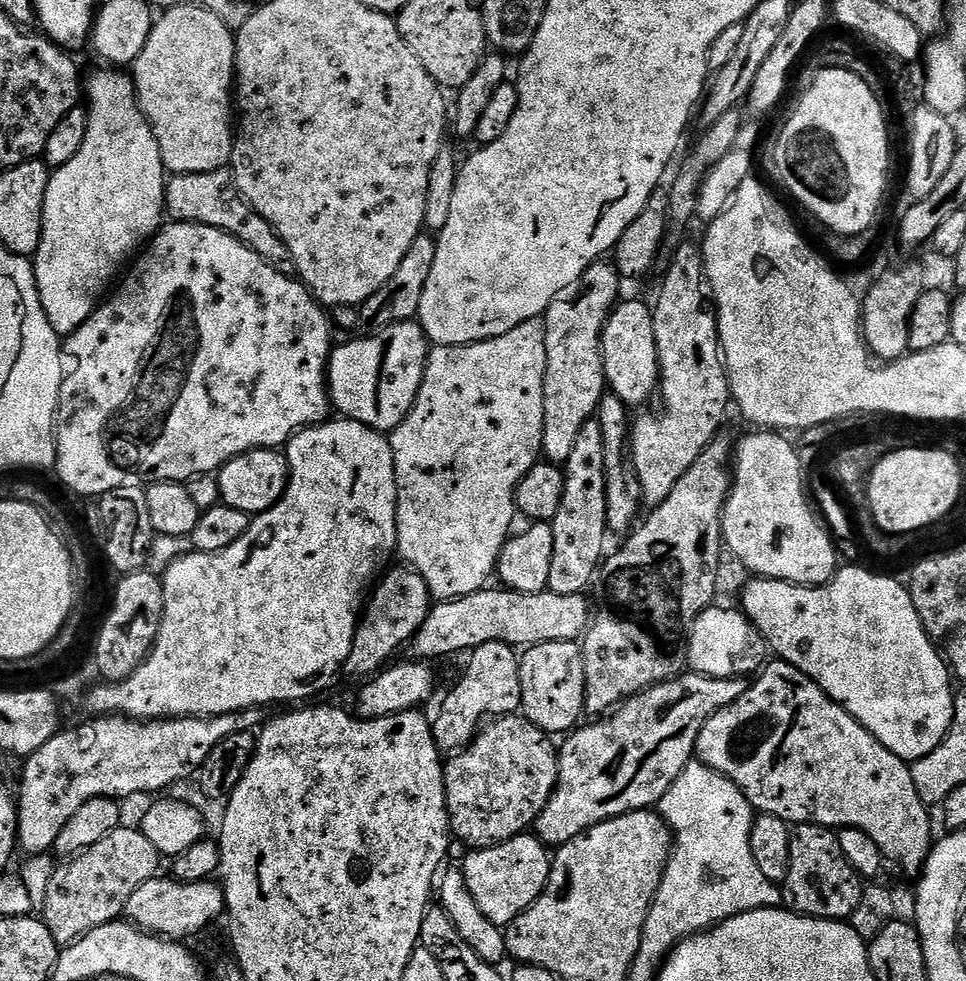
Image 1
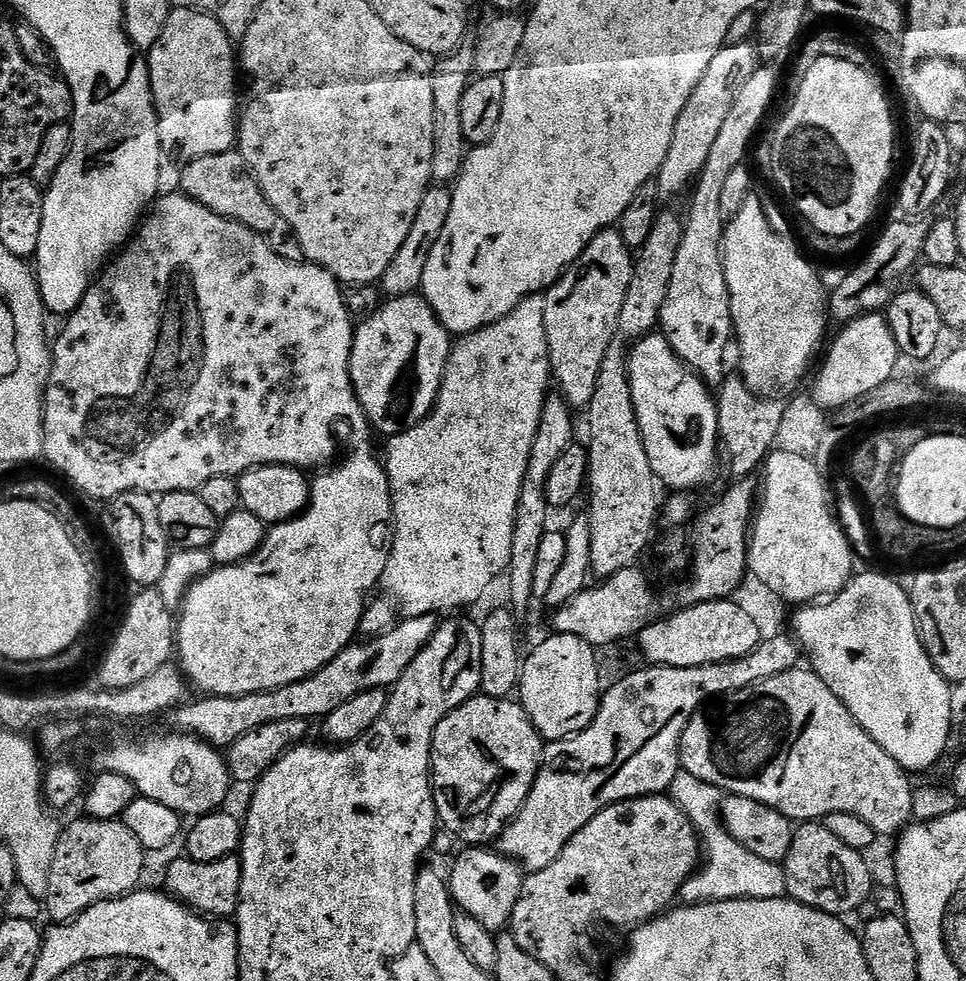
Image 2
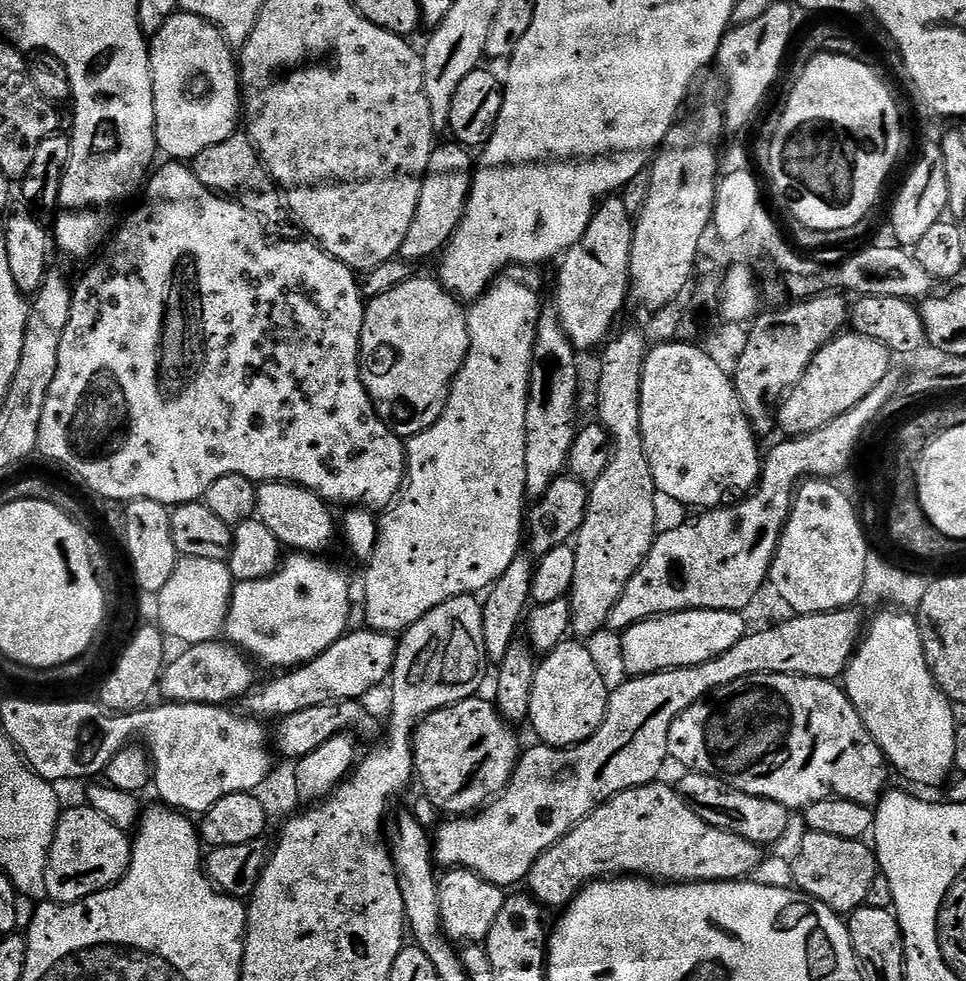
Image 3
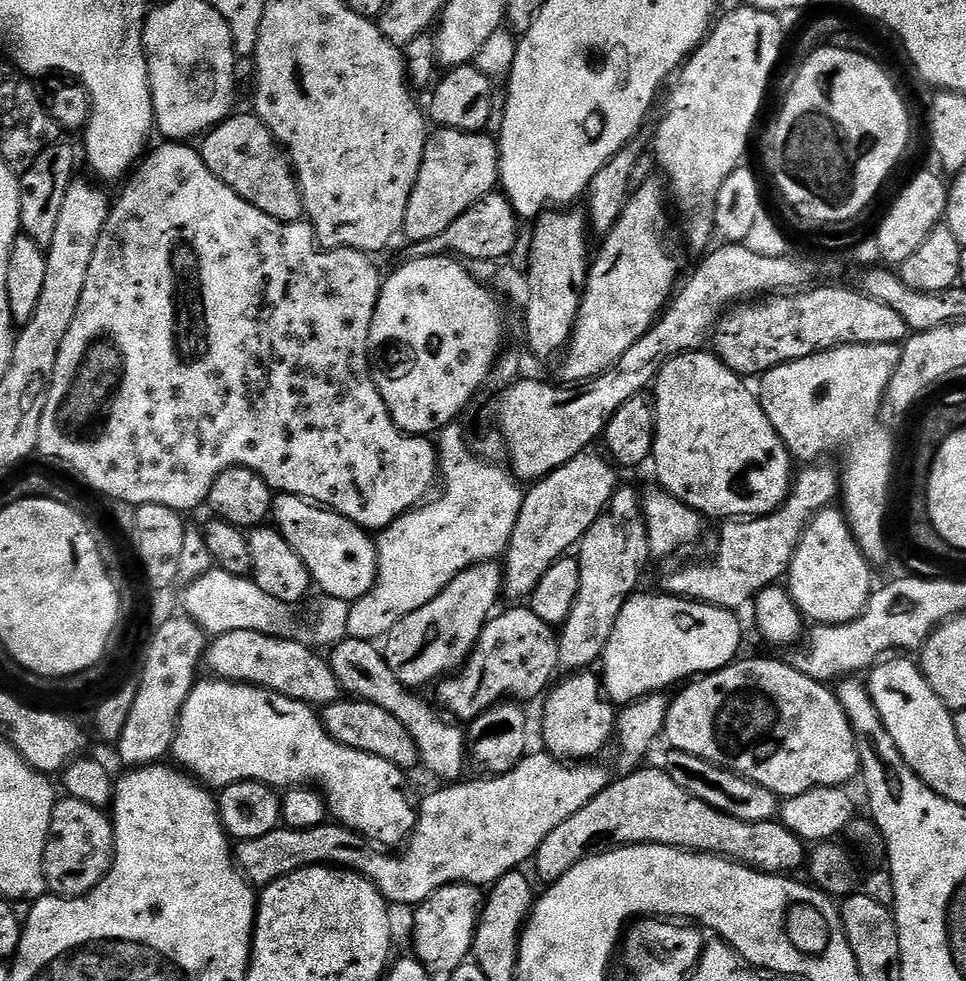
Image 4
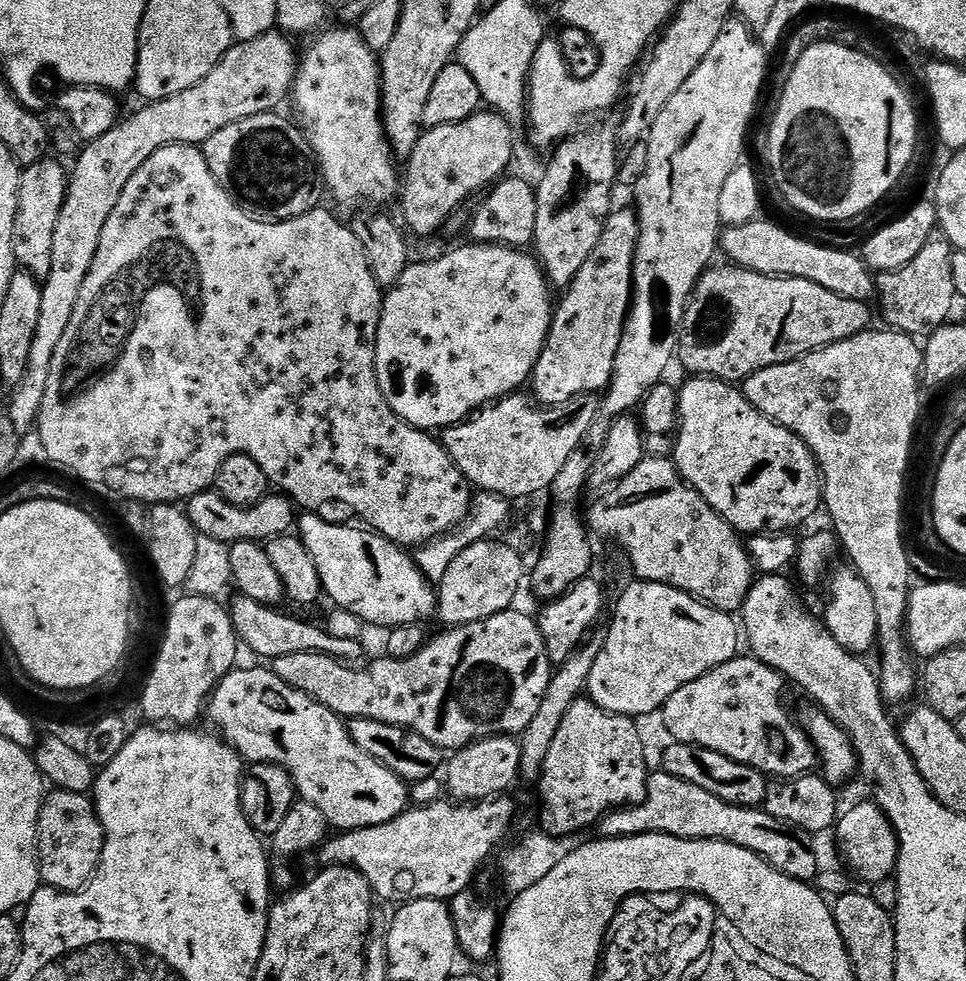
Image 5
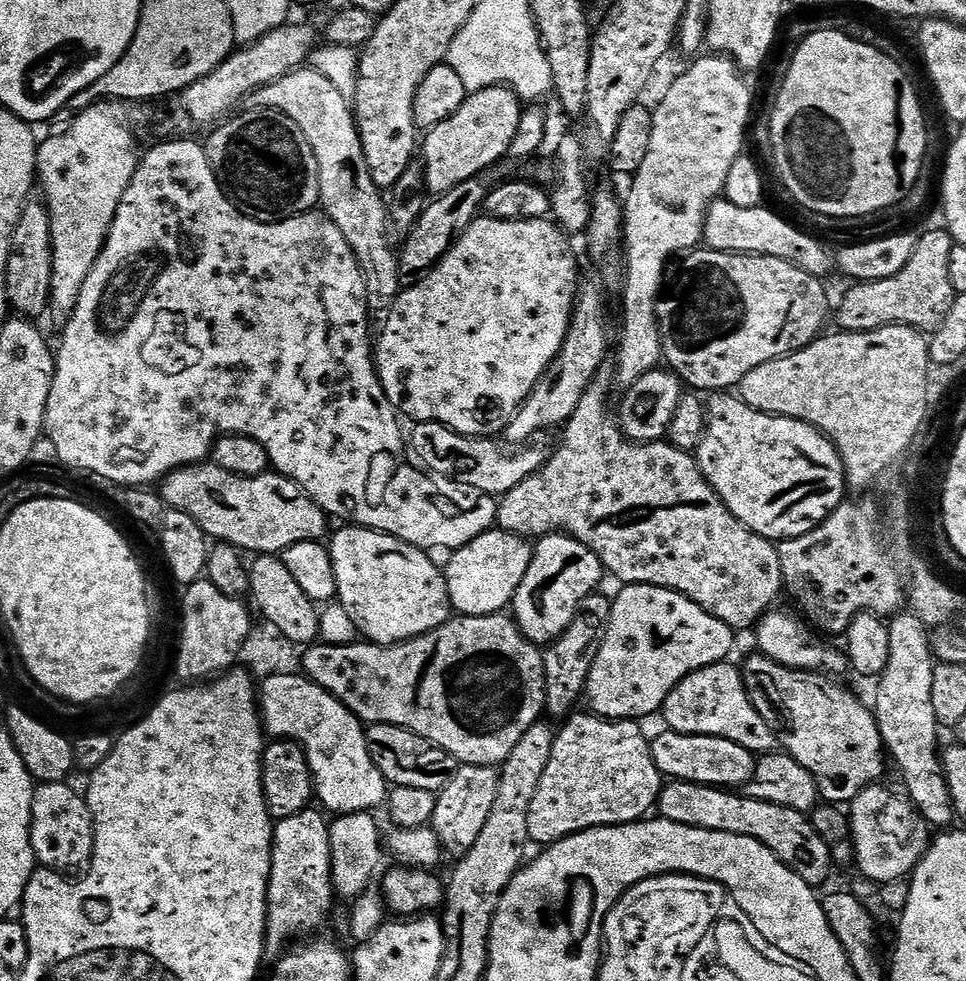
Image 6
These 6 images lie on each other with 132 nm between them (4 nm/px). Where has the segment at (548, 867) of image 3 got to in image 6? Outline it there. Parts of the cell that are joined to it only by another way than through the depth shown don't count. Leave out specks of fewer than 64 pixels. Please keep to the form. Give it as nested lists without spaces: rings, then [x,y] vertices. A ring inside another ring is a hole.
[[[678,780],[661,787],[658,812],[663,819],[678,822],[682,826],[754,838],[770,849],[811,888],[823,889],[828,875],[834,871],[832,855],[826,842],[822,842],[818,830],[814,830],[811,819],[798,810],[774,806],[774,802],[758,802],[746,794],[733,794],[723,788],[711,788],[708,784],[691,784]]]

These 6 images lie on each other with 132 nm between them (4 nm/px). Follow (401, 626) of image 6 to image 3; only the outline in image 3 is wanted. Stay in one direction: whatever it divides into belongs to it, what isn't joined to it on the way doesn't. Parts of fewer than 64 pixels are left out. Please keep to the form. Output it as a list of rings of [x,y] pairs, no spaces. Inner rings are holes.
[[[269,480],[261,483],[256,490],[256,511],[258,519],[266,526],[270,526],[273,532],[280,540],[285,549],[295,550],[300,554],[320,554],[323,548],[331,542],[335,536],[338,536],[338,528],[332,525],[333,509],[324,501],[321,496],[314,494],[308,488],[300,488],[297,484],[287,484],[281,480]]]

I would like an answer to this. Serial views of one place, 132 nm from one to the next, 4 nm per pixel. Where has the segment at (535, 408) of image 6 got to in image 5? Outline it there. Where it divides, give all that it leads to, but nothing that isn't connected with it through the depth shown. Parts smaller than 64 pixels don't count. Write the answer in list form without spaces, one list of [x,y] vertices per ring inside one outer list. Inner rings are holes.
[[[617,207],[606,218],[606,226],[602,230],[602,238],[598,242],[598,246],[594,246],[594,254],[590,254],[590,258],[586,258],[582,268],[578,270],[578,274],[570,282],[570,286],[563,289],[561,298],[555,305],[552,314],[552,325],[548,331],[546,338],[546,346],[542,350],[542,354],[538,358],[538,362],[532,371],[532,378],[530,381],[530,392],[537,404],[543,406],[546,404],[565,404],[570,402],[570,398],[578,398],[579,396],[587,396],[589,394],[603,393],[604,389],[608,387],[612,371],[614,370],[614,358],[618,354],[618,342],[622,342],[622,334],[624,333],[624,323],[628,317],[628,311],[632,305],[632,275],[634,274],[634,254],[636,253],[636,243],[638,242],[638,234],[640,233],[640,223],[636,217],[635,211],[631,207],[620,208]]]

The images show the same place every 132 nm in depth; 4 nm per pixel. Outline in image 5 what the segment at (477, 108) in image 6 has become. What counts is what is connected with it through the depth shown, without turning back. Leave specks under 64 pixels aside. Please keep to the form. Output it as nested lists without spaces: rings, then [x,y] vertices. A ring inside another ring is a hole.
[[[481,110],[462,122],[427,129],[402,172],[398,205],[404,211],[407,231],[413,237],[439,233],[463,200],[505,175],[513,139],[511,126],[493,110]]]

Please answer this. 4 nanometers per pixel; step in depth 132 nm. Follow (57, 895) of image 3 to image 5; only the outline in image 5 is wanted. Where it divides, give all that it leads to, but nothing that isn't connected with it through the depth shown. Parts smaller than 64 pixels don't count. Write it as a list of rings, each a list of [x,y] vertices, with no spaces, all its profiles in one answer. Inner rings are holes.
[[[61,788],[49,791],[44,797],[36,829],[40,878],[47,887],[56,888],[59,892],[78,892],[91,882],[104,849],[104,827],[91,795]]]

